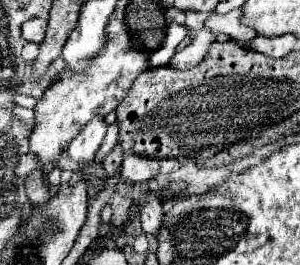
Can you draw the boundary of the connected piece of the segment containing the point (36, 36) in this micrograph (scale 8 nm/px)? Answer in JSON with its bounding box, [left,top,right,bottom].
[22,18,48,44]

